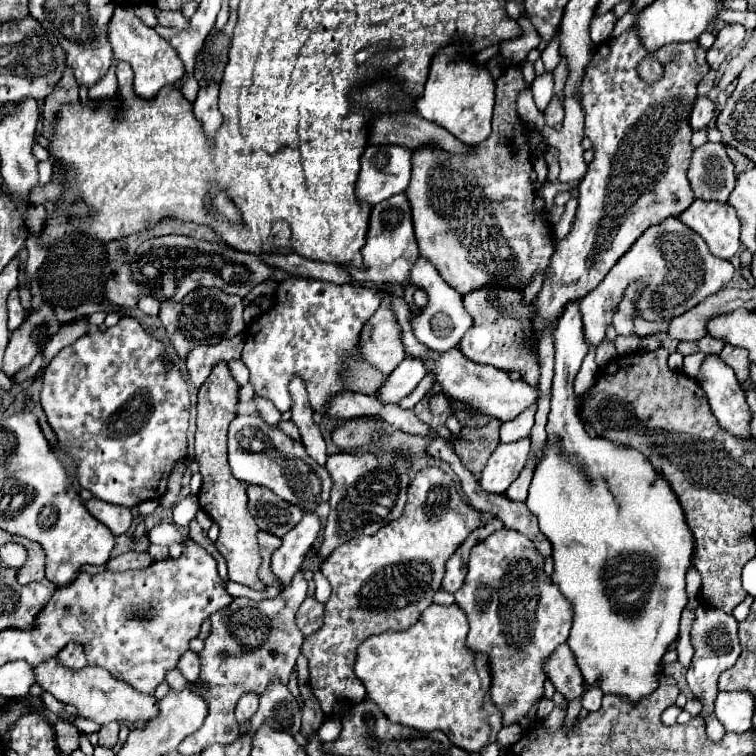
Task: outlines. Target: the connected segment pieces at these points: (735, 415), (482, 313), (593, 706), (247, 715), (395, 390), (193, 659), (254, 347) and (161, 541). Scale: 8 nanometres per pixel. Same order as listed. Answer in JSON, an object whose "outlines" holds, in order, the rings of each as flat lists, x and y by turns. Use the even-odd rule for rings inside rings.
{"outlines":[[[706,355,700,371,698,371,698,377,696,381,700,383,700,387,704,389,708,401,710,401,710,407,716,415,716,419,720,421,720,425,734,433,736,437,740,439,750,439,750,409,748,409,748,403,746,403,746,395,734,375,734,371,720,361,718,355]],[[484,287,478,291,472,291,470,295,464,295,464,307,472,315,474,325,464,333,464,337,458,343,458,349,468,359,474,359,476,363,492,365,502,371,520,371,522,379,530,385,538,385,540,377,540,365,536,359,536,349,528,349,522,335,526,335,532,315,532,305,526,305,522,301,522,291,510,291,510,289,494,289]],[[594,683,594,685,584,693,584,697,582,697,582,707,584,707,588,713,594,713,594,711,600,709,602,697,604,697,604,695,602,695,598,683]],[[254,693,242,695,242,699,236,705,236,719,238,719,238,723,244,723,244,721,252,719,256,709,258,709,258,695,254,695]],[[414,355,404,357,404,361,388,375,386,385,380,389,380,401,382,403,398,403,406,395,410,395,416,385,426,375,426,365,422,359,414,359]],[[186,651,180,661,178,661,178,669,182,671,182,675,192,681,192,679,198,679,198,669,200,669,200,661,198,661,198,655,194,651]],[[288,277,274,295,274,307,260,313,246,329,242,361,250,371,256,395,270,399,278,411,288,411,292,399,288,383,298,375,306,383,308,403,316,413,326,413,334,397,348,391,342,377,344,357,360,359,360,331,380,307,378,289,364,285,334,285,326,281]],[[160,523,154,529,150,529,150,539,154,545,166,545,166,547,170,547,174,541,178,541,182,545,188,541,186,537,180,535,178,527,172,523]]]}

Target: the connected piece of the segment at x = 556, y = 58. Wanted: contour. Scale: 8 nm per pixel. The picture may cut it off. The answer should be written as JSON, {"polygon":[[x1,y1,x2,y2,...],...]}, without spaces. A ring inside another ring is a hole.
{"polygon":[[558,37,542,51,542,61,546,71,554,71,556,65,560,63,560,53,558,53]]}

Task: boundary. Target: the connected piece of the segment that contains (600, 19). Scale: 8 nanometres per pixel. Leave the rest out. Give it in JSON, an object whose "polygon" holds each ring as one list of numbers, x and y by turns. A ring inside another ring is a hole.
{"polygon":[[608,11,608,13,604,13,604,15,594,17,594,19,592,19,592,25,590,25,590,37,592,37,592,41,594,41,596,45,604,43,604,41,610,37,616,21,618,21,618,17,616,17,614,11]]}

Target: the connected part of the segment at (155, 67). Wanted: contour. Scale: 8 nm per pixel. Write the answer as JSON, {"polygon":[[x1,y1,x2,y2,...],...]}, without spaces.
{"polygon":[[118,5,114,9,114,15,110,19,110,29,108,29,108,41,114,49,114,59,116,61,126,61,134,69,134,87,136,93,144,99,152,99,158,89,164,85,174,85,178,79,184,75,184,63,180,61,176,49,162,39,152,27,144,25,132,7]]}

